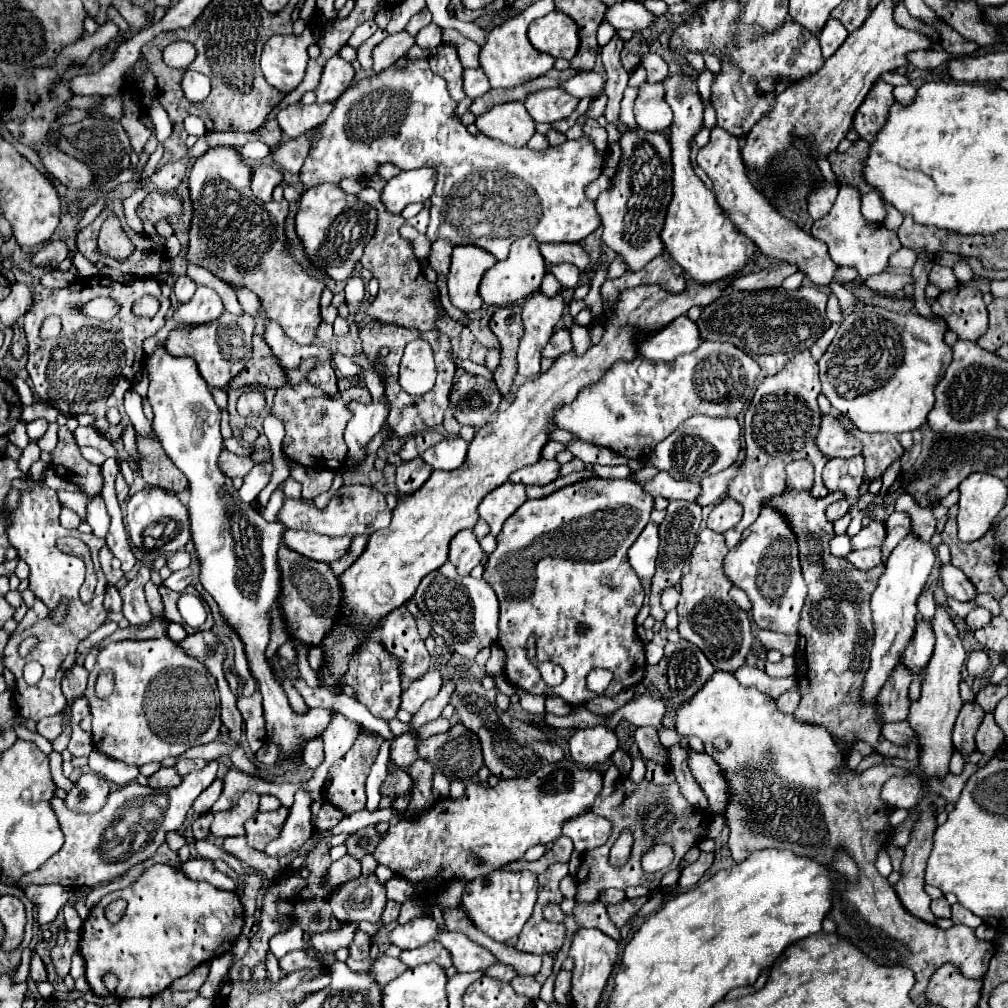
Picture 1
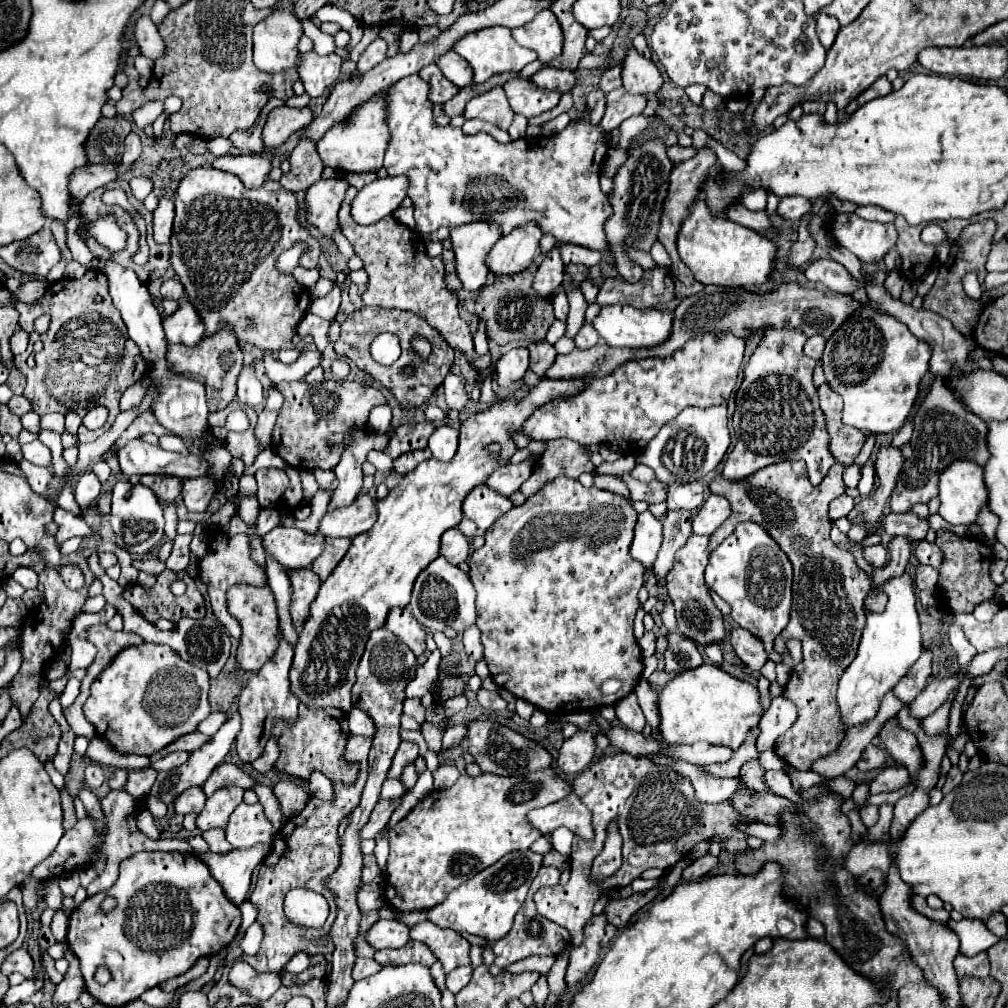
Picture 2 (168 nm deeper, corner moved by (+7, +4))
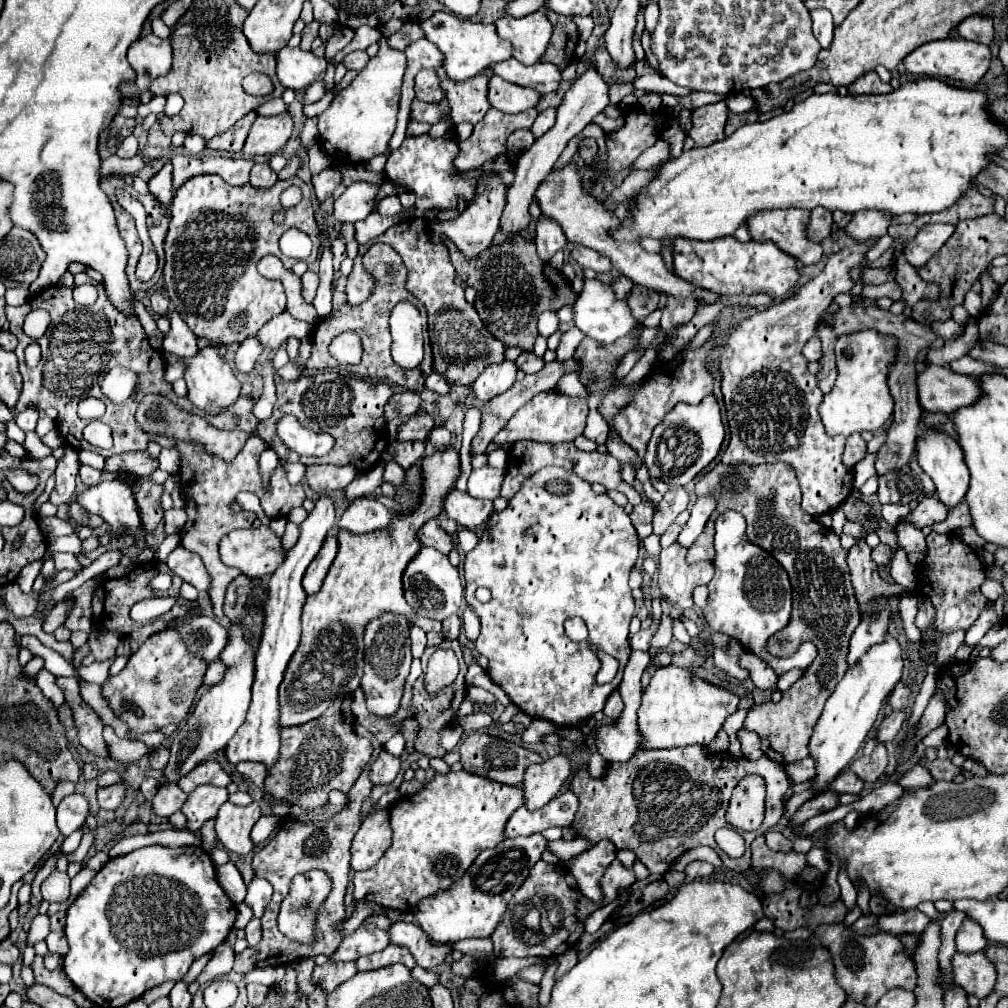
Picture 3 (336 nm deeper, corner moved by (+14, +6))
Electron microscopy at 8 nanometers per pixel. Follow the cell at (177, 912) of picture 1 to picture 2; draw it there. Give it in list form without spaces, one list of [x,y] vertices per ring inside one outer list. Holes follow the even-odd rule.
[[[137,853],[121,863],[119,879],[111,889],[87,897],[77,909],[73,909],[69,915],[67,943],[81,961],[81,975],[87,991],[97,1001],[99,997],[105,997],[103,1005],[123,1007],[159,983],[185,973],[199,957],[211,957],[225,949],[235,939],[239,925],[239,909],[225,897],[221,885],[195,853]],[[105,897],[117,899],[113,911],[103,913],[101,901]],[[99,967],[105,967],[111,973],[111,981],[105,985],[95,981],[95,971]]]

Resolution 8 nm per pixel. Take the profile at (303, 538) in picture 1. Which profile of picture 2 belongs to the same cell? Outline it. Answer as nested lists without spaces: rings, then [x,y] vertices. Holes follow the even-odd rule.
[[[279,525],[263,537],[263,549],[289,573],[309,567],[321,553],[323,539],[321,535],[307,535],[297,527]]]

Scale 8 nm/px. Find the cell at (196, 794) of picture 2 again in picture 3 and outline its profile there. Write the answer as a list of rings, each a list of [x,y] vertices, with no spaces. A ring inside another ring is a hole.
[[[160,785],[156,797],[152,799],[154,813],[160,817],[170,817],[172,813],[180,811],[186,803],[186,793],[178,785]]]

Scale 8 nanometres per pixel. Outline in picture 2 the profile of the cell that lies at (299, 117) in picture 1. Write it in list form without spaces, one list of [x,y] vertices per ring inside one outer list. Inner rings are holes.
[[[283,105],[283,107],[273,109],[263,127],[263,147],[265,149],[281,147],[293,133],[309,125],[311,119],[313,119],[313,113],[309,107],[291,109]]]

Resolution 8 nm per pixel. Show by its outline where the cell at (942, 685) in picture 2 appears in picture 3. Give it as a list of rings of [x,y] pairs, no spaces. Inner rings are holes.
[[[900,709],[900,711],[892,711],[888,717],[884,717],[884,721],[880,723],[878,727],[878,733],[876,733],[876,739],[880,743],[886,743],[886,741],[892,741],[896,737],[896,733],[902,729],[904,721],[908,719],[906,711]]]

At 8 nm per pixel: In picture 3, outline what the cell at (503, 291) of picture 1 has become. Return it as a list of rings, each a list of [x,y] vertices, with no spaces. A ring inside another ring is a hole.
[[[588,69],[584,75],[580,75],[576,81],[572,81],[570,89],[564,93],[564,99],[562,99],[560,107],[558,107],[556,125],[548,133],[544,133],[540,139],[536,139],[532,143],[532,147],[526,149],[516,161],[516,179],[508,187],[506,209],[504,209],[504,215],[502,215],[502,221],[500,221],[500,231],[508,239],[520,235],[522,231],[526,231],[530,227],[530,211],[528,211],[528,207],[532,203],[534,191],[546,179],[546,175],[552,171],[552,167],[558,161],[560,153],[566,149],[566,143],[572,137],[576,137],[606,107],[608,107],[608,85],[596,73],[596,69]]]

